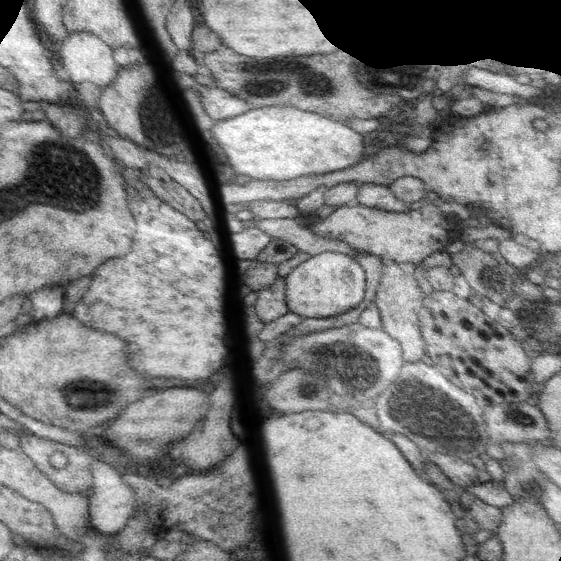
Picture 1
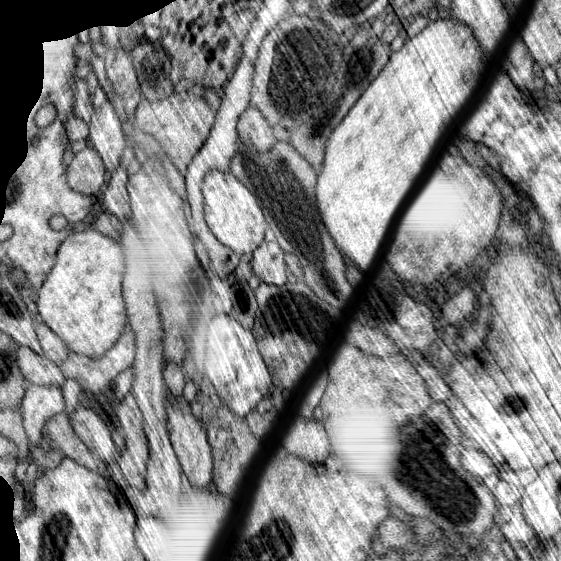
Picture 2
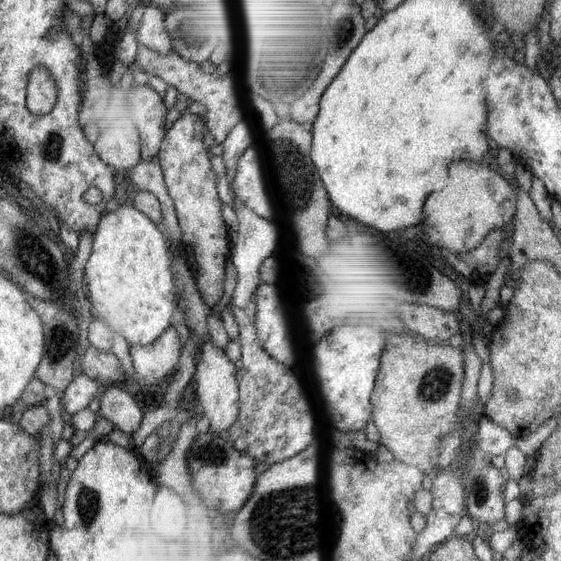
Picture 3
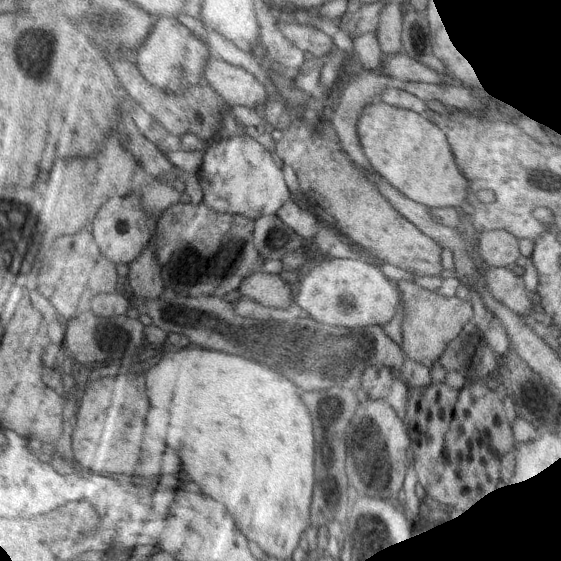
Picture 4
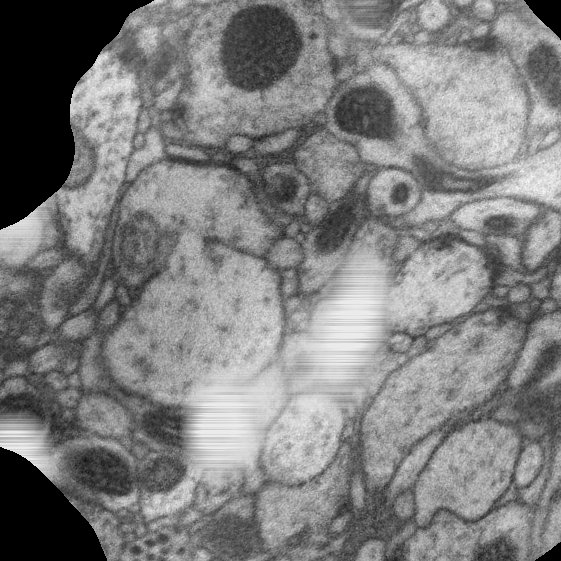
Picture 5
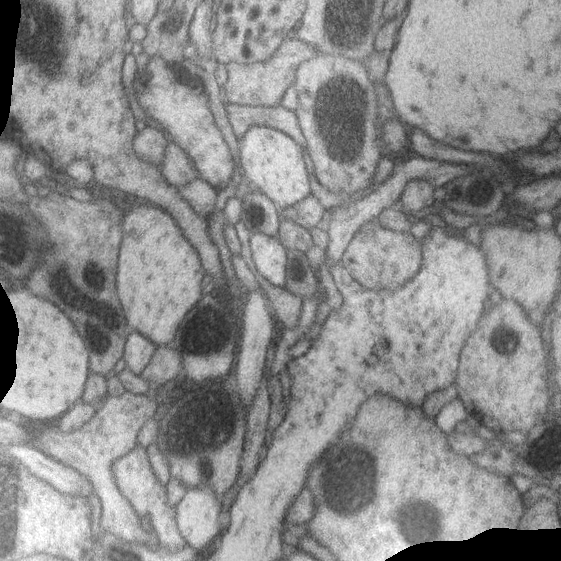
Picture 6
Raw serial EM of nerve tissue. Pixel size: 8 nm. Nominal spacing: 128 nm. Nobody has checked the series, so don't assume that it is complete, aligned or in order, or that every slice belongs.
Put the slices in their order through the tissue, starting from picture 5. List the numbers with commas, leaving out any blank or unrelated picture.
5, 4, 2, 3, 1, 6

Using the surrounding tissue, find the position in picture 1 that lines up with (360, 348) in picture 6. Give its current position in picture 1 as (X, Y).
(175, 258)

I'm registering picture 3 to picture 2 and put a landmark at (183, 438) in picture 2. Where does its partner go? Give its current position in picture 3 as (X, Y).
(214, 404)

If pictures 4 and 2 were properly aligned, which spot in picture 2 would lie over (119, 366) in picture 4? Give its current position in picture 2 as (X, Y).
(388, 282)

